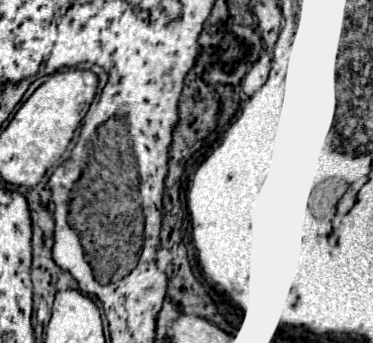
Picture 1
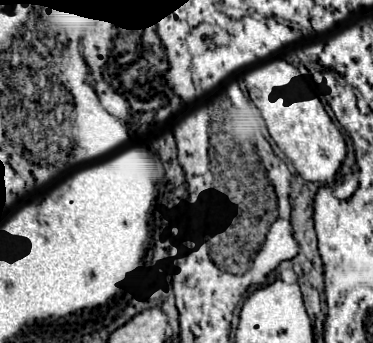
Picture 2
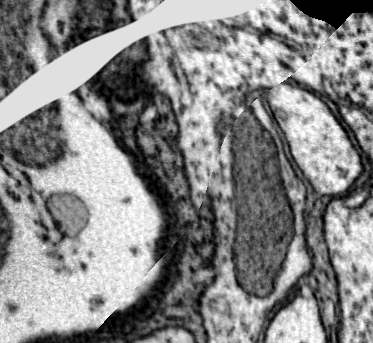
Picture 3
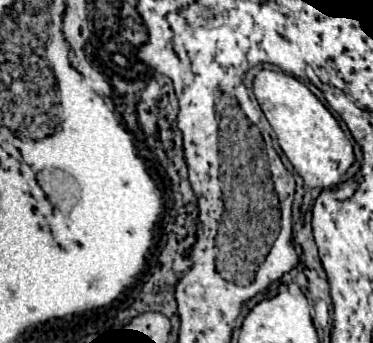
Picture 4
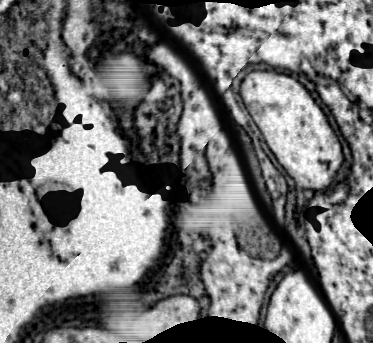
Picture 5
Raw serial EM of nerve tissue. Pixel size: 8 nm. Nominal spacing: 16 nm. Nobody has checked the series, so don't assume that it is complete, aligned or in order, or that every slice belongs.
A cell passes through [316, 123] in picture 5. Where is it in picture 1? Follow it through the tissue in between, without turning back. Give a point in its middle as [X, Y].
[38, 133]

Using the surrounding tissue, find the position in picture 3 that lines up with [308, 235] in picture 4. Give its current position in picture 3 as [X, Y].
[318, 238]

